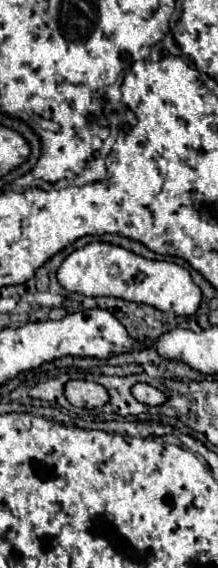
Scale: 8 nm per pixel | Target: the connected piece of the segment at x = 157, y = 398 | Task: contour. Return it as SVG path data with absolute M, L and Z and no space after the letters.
M137 382L137 384L131 388L131 394L133 394L139 402L143 402L143 404L147 404L147 406L157 406L157 404L163 404L163 402L165 402L165 394L163 394L161 390L157 390L157 388L151 386L151 384L143 384L143 382Z

